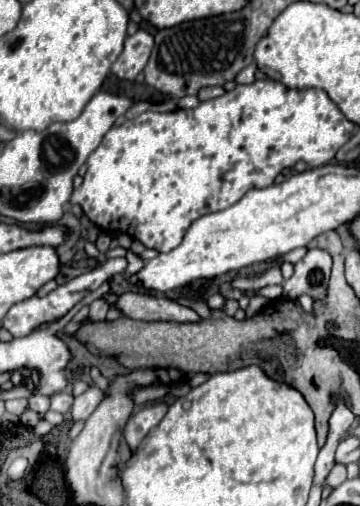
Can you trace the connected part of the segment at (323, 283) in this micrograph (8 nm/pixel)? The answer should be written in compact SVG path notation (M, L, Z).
M310 249L304 259L294 265L294 275L284 281L284 297L298 299L300 295L310 295L314 301L326 299L328 279L330 279L332 257L322 249Z

